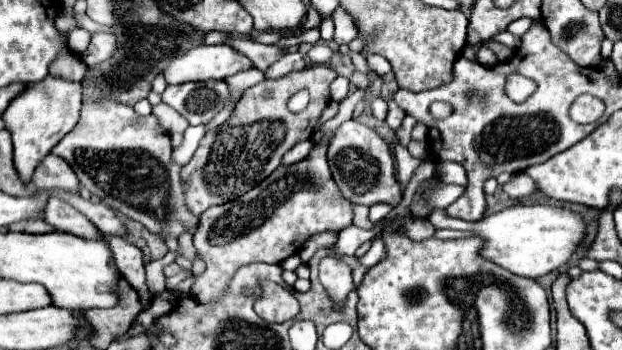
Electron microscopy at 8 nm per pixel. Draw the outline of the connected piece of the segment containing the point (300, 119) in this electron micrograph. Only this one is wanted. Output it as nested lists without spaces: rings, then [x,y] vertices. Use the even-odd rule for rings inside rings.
[[[316,65],[304,71],[290,71],[280,79],[262,81],[246,89],[230,119],[222,127],[210,129],[204,135],[194,157],[180,171],[184,199],[190,213],[202,215],[212,205],[238,199],[242,193],[254,189],[258,181],[264,181],[272,169],[280,165],[280,159],[286,151],[290,151],[296,143],[310,139],[314,133],[314,123],[318,123],[322,111],[330,103],[330,83],[334,79],[336,73],[330,67]],[[302,89],[310,93],[310,103],[304,111],[292,113],[286,103]]]

